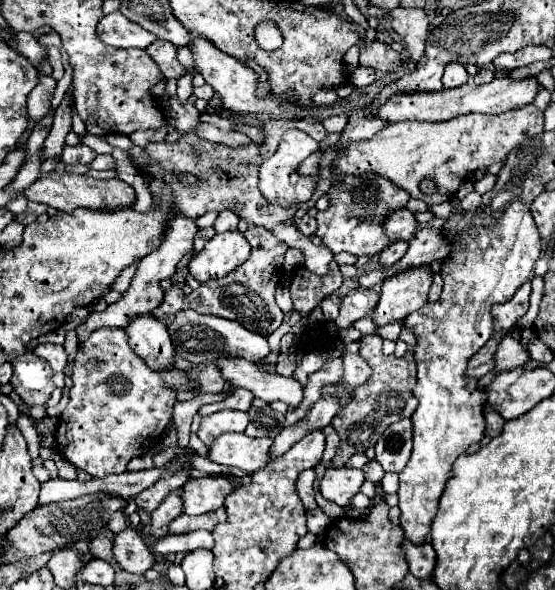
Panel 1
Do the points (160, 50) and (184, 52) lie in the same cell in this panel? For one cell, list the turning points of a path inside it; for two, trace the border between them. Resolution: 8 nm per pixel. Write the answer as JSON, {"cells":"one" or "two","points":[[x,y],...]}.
{"cells":"two","points":[[178,48],[178,61],[185,67],[185,69],[187,69],[188,73]]}

